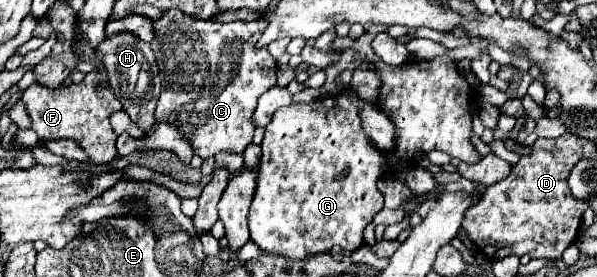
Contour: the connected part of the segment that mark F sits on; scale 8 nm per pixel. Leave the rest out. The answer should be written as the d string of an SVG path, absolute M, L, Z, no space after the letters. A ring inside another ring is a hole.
M104 66L86 74L86 78L80 84L70 84L58 90L32 84L22 94L22 100L32 118L32 130L40 136L40 140L70 138L84 148L84 152L90 156L94 164L106 164L116 158L116 134L108 118L112 112L116 112L116 106L120 106L120 102L110 90Z

